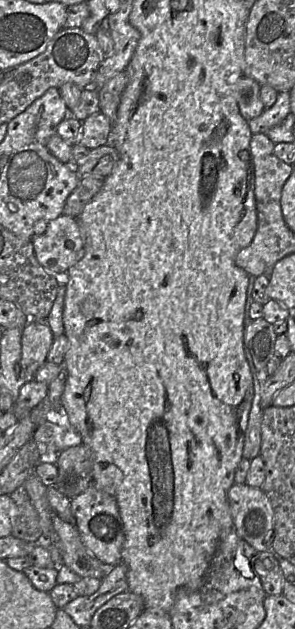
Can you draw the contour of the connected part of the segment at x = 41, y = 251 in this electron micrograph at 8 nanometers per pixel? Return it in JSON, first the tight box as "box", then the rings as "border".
{"box":[31,214,85,277],"border":[[[64,214],[50,221],[45,231],[31,241],[37,261],[47,272],[56,276],[64,277],[67,270],[85,254],[83,233],[78,219]]]}

